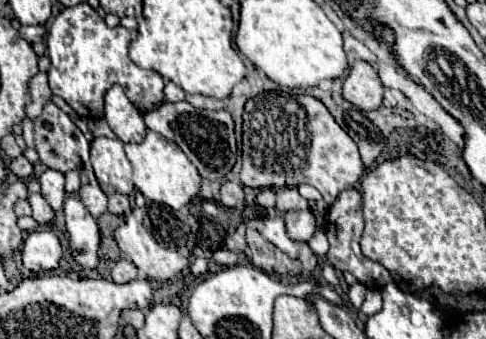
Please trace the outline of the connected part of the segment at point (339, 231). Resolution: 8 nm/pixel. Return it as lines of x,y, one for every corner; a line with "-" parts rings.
355,188
343,190
339,194
339,198
335,200
335,204
329,208
325,234
329,238
329,246
331,248
327,252
327,260
337,270
351,272
361,284
365,284
367,288
375,288
377,290
377,288
383,288
387,282
391,282
391,276
389,276
389,272
381,264
377,264
377,262
365,258
363,254
359,254
359,242
357,240
363,234
363,212
361,212
361,208
363,208
363,198
361,198
361,192
355,190

